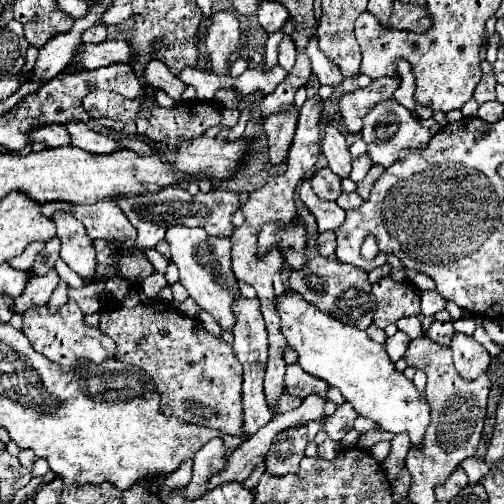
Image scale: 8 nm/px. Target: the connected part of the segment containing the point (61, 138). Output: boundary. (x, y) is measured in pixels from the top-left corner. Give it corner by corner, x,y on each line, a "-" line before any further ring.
61,124
39,126
29,136
31,136
31,142
43,142
47,148
59,148
59,146
71,144
71,134

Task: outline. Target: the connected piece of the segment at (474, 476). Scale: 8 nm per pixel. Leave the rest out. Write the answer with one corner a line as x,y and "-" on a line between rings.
475,456
463,460
463,462
461,462
461,468
463,468
465,474
469,476
469,484
477,484
477,482
479,482
483,476
487,476
487,472
489,472
487,464
485,464
483,460
475,458

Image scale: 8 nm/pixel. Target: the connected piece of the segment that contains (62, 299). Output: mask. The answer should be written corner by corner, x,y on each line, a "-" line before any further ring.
59,280
57,288
53,290
53,294
51,294
51,300
49,300
49,308
51,308
51,312
59,310
59,308
61,308
61,306
63,306
63,304
69,300
67,292
69,292
69,284
67,284
65,280

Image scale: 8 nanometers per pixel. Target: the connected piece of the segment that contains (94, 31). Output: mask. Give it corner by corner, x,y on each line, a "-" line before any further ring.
95,24
91,26
85,34
83,34
83,42
93,42
93,44
99,44
99,42
105,42
107,40
107,28
103,24

